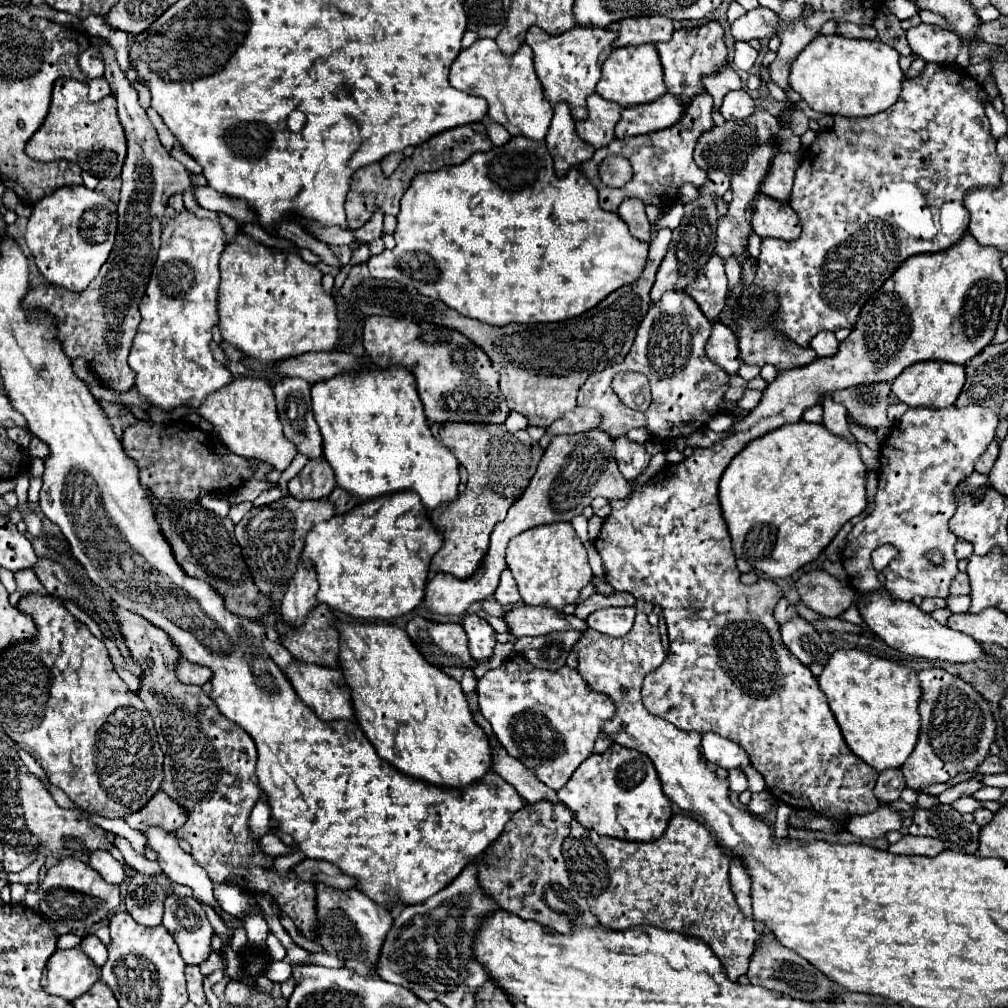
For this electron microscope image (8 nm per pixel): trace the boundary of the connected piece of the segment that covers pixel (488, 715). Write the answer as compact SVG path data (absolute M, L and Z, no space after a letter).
M522 654L488 670L478 680L478 698L480 712L492 724L504 750L554 790L560 790L574 770L590 758L604 722L616 712L612 698L590 690L578 670L566 664L558 670L538 670Z

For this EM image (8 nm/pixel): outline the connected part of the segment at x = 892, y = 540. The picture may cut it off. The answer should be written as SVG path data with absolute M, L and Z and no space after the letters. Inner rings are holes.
M978 404L968 408L952 406L946 410L906 410L888 440L888 448L884 448L880 456L874 510L862 522L854 524L846 538L842 564L850 584L858 592L872 594L884 588L898 600L912 600L914 596L946 598L950 594L950 582L958 574L958 558L954 554L958 538L948 530L948 520L956 512L952 490L962 478L974 472L974 462L994 440L996 428L998 414ZM882 544L892 544L898 556L882 572L876 572L870 564L870 552ZM932 550L940 550L942 564L936 566L928 558Z

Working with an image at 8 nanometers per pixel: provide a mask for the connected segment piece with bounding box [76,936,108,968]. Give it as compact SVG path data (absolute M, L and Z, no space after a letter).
M84 936L82 942L80 942L76 948L82 948L82 952L84 952L98 968L102 968L104 962L106 962L106 958L108 958L106 946L104 946L96 936Z

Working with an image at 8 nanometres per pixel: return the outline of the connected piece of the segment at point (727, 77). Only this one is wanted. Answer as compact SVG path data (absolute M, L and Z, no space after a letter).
M724 68L714 76L702 78L702 84L708 90L708 94L712 94L712 98L714 98L714 110L720 110L720 104L722 104L722 98L726 96L726 92L740 90L740 76L732 68Z

